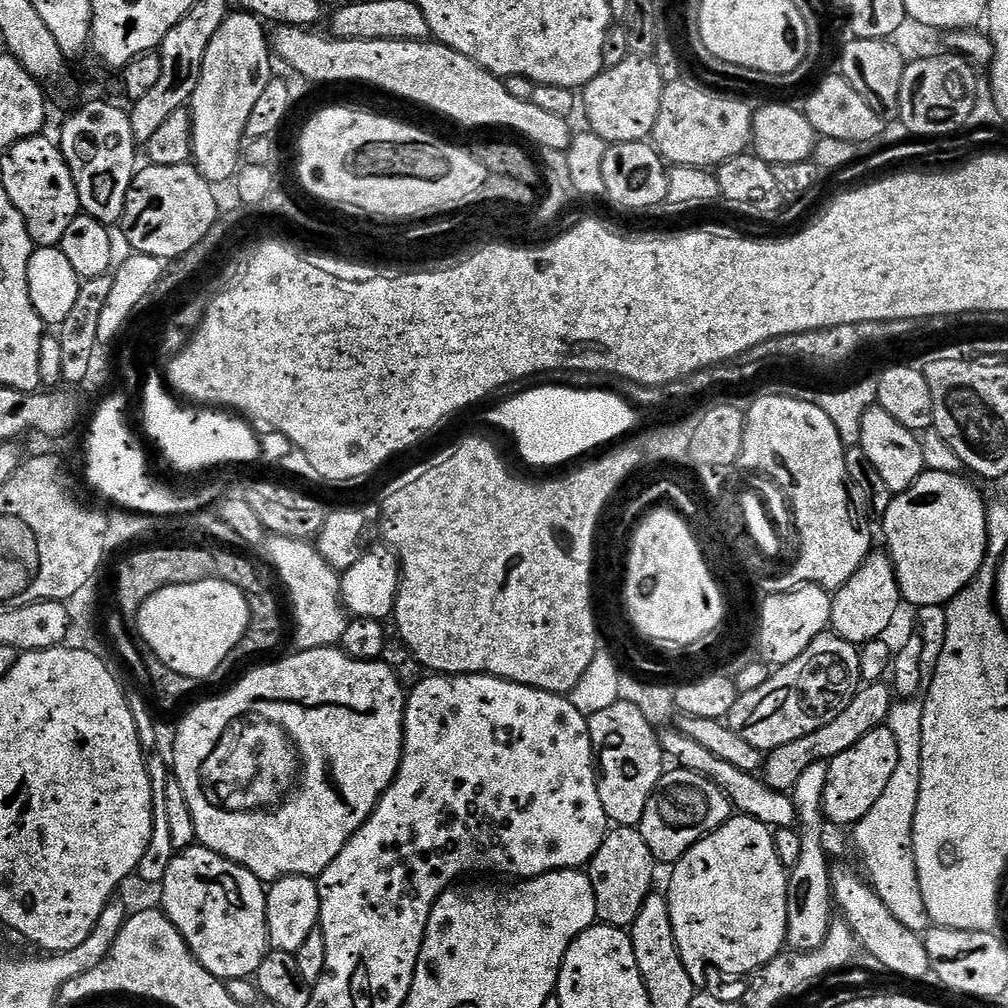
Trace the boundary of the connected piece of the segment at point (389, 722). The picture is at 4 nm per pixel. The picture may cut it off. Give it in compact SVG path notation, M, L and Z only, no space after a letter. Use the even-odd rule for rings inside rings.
M335 646L320 649L306 649L304 651L293 651L293 656L288 656L285 660L280 660L277 664L264 664L261 668L256 668L253 672L248 672L229 692L224 692L221 696L216 696L213 700L204 700L201 704L196 704L184 716L184 721L176 728L176 741L172 744L172 752L170 751L170 768L174 773L174 777L181 783L182 793L188 803L190 814L194 820L194 830L196 831L197 841L203 847L214 850L218 855L225 856L227 860L232 860L235 864L240 864L246 870L250 870L250 874L254 874L265 885L271 886L277 880L286 878L287 876L311 876L319 877L321 872L326 870L326 866L330 866L330 862L334 862L334 858L338 858L338 854L342 854L342 850L346 846L346 842L350 842L350 838L358 829L372 817L372 812L378 806L378 802L383 798L384 791L394 782L394 778L400 769L400 760L404 757L404 705L406 703L406 689L401 684L401 680L397 676L397 671L388 664L380 660L359 660L350 654L346 654L344 649ZM240 712L262 712L274 720L282 720L284 726L284 734L292 740L292 744L298 748L300 756L308 756L308 786L306 790L300 794L300 802L294 802L294 806L286 806L286 802L282 800L282 794L276 796L274 800L270 800L270 806L266 806L266 802L260 802L256 806L250 806L246 810L246 816L228 816L224 812L218 812L216 808L212 808L206 800L204 794L200 792L202 788L198 786L198 770L200 770L200 762L204 760L204 756L212 750L216 738L222 734L224 726L238 716Z

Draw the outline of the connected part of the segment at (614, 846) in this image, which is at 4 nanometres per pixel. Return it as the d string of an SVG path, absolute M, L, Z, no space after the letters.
M613 827L586 868L594 886L599 923L609 924L612 928L631 929L646 898L653 891L652 879L656 876L656 868L658 861L652 857L650 846L646 846L646 838L642 838L639 827Z

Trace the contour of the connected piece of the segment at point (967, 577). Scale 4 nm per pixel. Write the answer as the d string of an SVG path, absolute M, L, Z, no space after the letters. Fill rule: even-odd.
M925 470L905 492L897 492L893 495L890 506L882 518L882 524L884 524L884 536L888 539L886 550L892 558L892 564L896 567L896 577L900 583L901 597L907 603L909 600L910 603L916 604L915 607L917 609L934 607L936 605L947 605L971 580L976 579L980 575L982 569L985 567L986 557L988 555L988 509L989 505L987 503L984 504L983 494L960 472L929 472Z

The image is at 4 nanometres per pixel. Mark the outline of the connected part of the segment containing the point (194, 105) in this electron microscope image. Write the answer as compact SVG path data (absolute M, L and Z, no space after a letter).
M247 10L239 11L228 15L222 26L218 26L218 34L210 38L198 86L190 101L192 160L209 183L237 175L242 164L240 147L246 144L250 114L254 114L262 90L274 79L270 36L267 31L264 33L265 25L259 16Z

